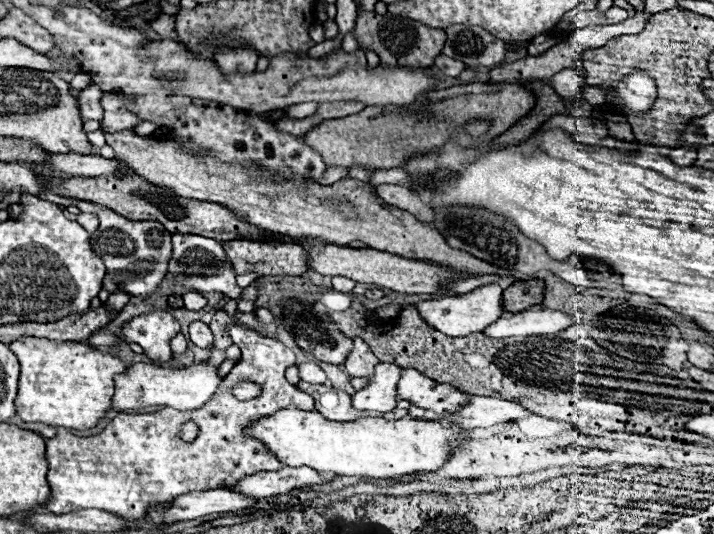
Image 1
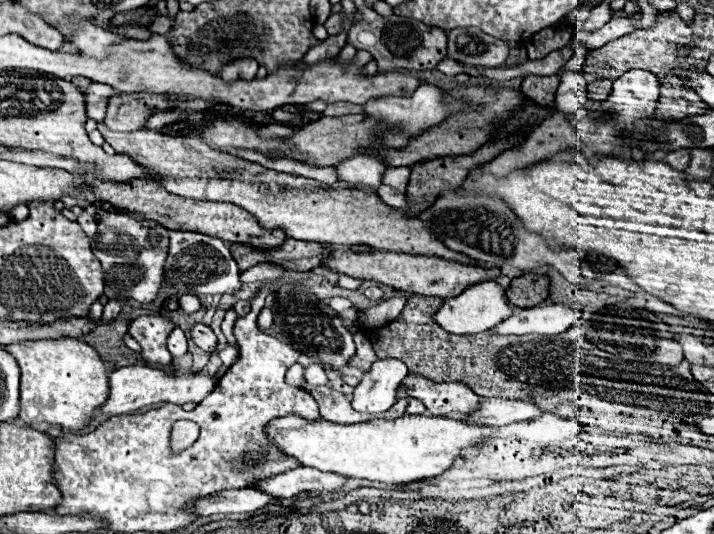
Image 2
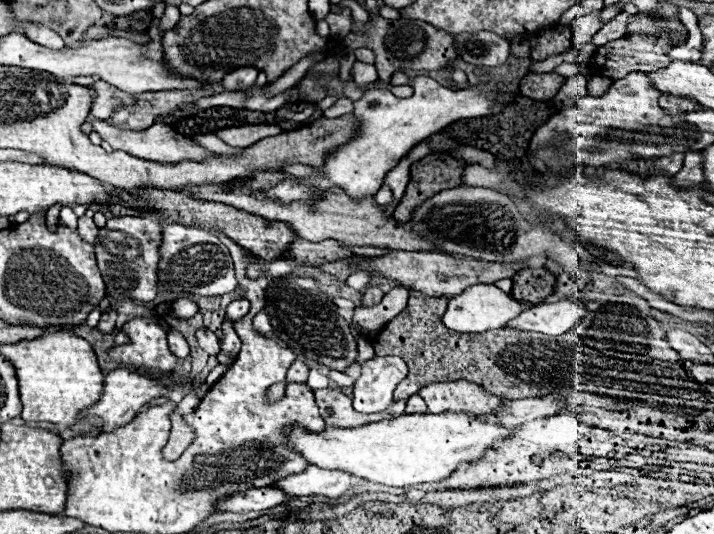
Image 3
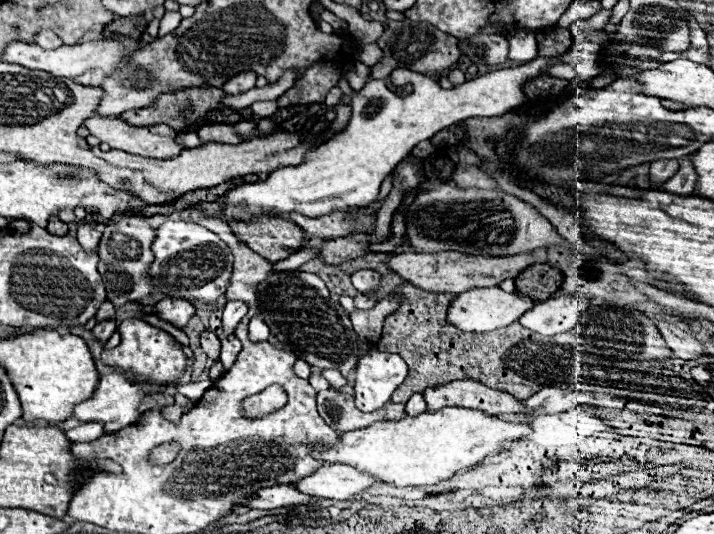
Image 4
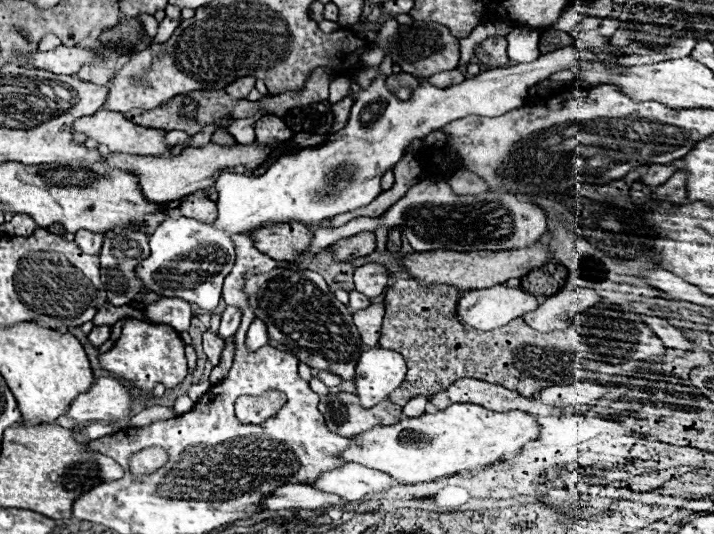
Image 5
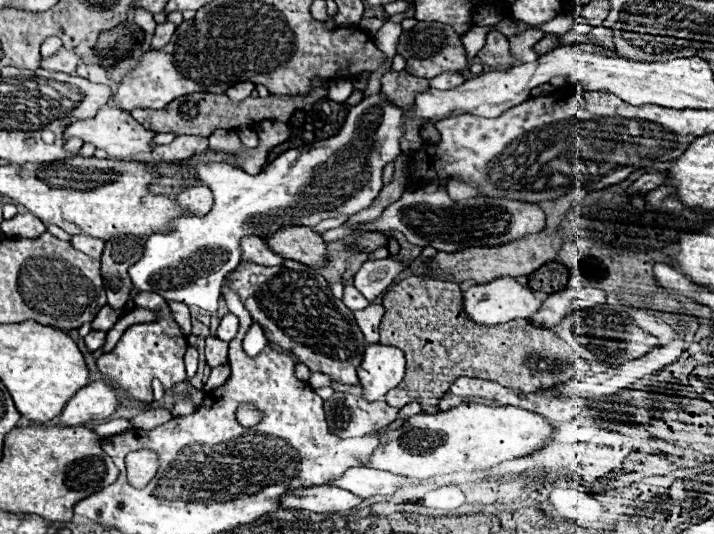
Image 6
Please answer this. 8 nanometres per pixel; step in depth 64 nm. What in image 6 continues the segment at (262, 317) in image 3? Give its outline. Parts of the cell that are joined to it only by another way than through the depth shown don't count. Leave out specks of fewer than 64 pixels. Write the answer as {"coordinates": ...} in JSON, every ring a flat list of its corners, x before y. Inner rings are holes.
{"coordinates":[[252,324,246,338,244,338,244,352,248,356,256,356,266,348,266,344,268,344,268,340,266,340,262,328,258,324]]}

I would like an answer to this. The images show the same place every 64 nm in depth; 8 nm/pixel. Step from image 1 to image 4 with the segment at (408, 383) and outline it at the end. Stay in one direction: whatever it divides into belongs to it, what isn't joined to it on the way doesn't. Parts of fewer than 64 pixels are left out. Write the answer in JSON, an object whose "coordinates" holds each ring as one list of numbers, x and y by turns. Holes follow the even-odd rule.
{"coordinates":[[456,380,444,386,428,388,424,398,430,410,446,406,464,406,488,414,518,414,528,410,522,400,510,396,508,392,488,388,478,380]]}

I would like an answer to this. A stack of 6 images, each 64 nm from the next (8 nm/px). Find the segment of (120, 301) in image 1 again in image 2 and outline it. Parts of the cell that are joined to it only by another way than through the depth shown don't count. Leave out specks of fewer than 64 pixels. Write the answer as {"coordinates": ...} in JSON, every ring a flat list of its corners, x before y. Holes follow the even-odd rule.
{"coordinates":[[110,300,106,306,104,306,104,314,102,314,102,324,112,324,114,320,116,320,116,316,120,314,120,310,122,310,122,306,120,306,120,302,116,302,116,300]]}

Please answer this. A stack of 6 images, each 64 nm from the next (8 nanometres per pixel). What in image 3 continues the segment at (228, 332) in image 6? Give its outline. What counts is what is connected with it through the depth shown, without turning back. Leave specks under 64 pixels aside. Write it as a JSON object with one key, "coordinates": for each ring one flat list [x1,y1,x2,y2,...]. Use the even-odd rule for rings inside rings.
{"coordinates":[[234,300,234,302,228,304,228,308,226,308,226,320,238,322,246,312,248,312,248,300]]}

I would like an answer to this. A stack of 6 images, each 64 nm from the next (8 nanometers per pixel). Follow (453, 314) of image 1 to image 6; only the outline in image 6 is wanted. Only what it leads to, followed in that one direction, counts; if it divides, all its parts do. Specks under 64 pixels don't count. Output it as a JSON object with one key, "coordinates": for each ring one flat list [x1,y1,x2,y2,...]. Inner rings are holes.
{"coordinates":[[498,278,498,280,492,280,488,284,476,284,464,292,466,314,474,322,486,324,486,326,506,324,506,322,516,320,516,318,530,318,540,310,540,306,542,306,542,298,538,298,534,294,534,290,518,284,514,278]]}

